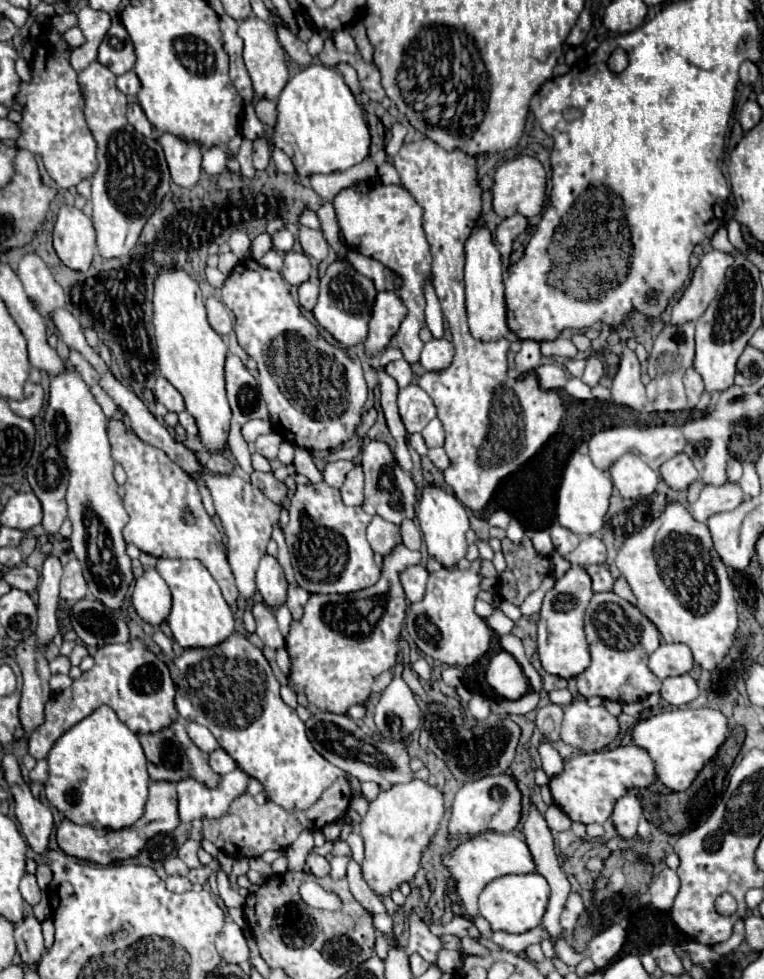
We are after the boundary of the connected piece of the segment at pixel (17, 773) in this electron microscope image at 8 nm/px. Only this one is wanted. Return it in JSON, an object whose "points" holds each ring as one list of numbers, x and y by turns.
{"points":[[5,754,3,758,5,780,9,782,9,790,15,798,15,814,21,824,21,832,27,838,29,846,37,854,45,854,49,848,49,834,53,828,51,810,31,794,29,784,23,780,19,762,13,754]]}

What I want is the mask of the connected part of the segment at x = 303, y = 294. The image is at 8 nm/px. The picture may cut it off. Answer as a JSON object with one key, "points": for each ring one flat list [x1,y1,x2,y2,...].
{"points":[[303,282,299,286,299,304,305,308,305,310,313,310,315,302,317,302,317,294,319,294,319,288,313,284,313,282]]}

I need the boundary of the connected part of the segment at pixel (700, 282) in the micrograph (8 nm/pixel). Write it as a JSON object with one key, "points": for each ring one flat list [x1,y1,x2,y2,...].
{"points":[[721,250,705,252,693,272,689,286,673,306,671,322,683,324,689,320,697,320,707,310,709,302,715,298,717,286,723,282,723,276,733,262,733,254]]}

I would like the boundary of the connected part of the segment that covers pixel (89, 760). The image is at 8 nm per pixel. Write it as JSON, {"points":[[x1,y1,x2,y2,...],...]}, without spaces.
{"points":[[99,706,71,726,49,752,49,778,45,796,75,824,121,830,143,816,147,802,147,760,135,732,131,732,109,706]]}

